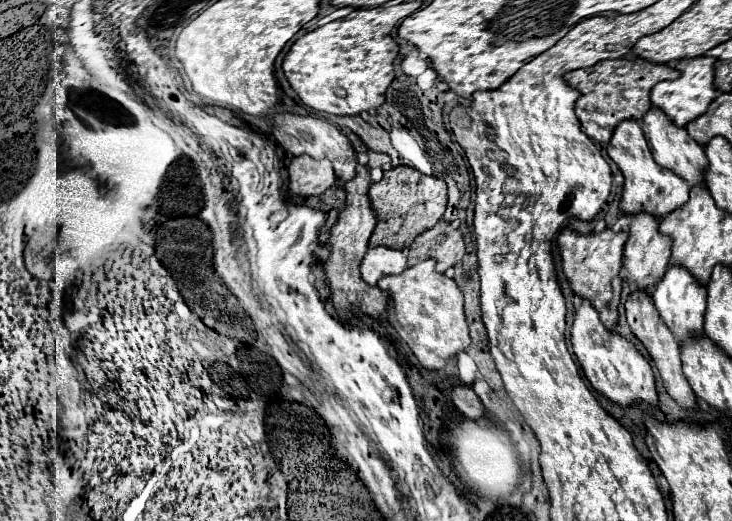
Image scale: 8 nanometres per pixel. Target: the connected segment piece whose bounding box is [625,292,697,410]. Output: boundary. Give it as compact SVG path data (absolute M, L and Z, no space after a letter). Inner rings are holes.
M631 292L627 304L625 304L625 310L627 310L627 322L629 322L629 328L631 332L639 338L639 342L647 348L651 360L655 362L659 374L661 374L661 380L663 380L663 386L667 390L667 394L683 408L683 410L695 410L695 394L687 382L687 378L683 376L681 372L681 358L679 358L679 344L677 340L673 338L673 334L669 332L669 328L663 324L663 320L659 320L659 312L655 310L653 302L651 302L651 296L645 294L645 292Z

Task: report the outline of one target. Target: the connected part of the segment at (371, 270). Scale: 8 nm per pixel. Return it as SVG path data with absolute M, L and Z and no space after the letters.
M385 246L369 248L361 260L361 278L375 286L387 274L401 274L407 268L407 256L401 250L391 250Z

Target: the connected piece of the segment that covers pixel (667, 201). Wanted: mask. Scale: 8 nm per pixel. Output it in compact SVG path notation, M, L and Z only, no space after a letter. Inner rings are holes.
M625 120L615 128L611 142L607 146L607 154L619 166L625 178L621 204L619 204L619 210L623 214L631 216L631 214L647 212L655 218L663 218L665 214L681 208L681 204L689 200L689 190L691 190L689 184L683 178L669 172L667 168L661 168L655 164L651 150L647 146L647 140L643 136L643 130L635 120Z

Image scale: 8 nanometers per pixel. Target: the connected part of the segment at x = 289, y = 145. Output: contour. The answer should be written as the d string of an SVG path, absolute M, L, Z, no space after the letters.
M289 112L287 114L275 114L271 134L293 156L309 154L313 158L327 158L335 168L337 182L323 194L323 202L337 208L337 210L345 208L345 192L341 190L341 186L355 176L355 166L357 166L357 156L355 156L355 150L353 150L351 142L347 140L347 136L343 136L333 124L329 124L325 120L311 118L311 116L297 116L297 114L289 114Z

